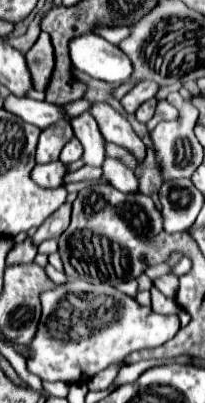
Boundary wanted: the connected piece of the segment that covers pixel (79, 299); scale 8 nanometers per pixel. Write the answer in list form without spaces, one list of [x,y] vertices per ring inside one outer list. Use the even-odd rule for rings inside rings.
[[[65,281],[55,289],[41,293],[41,319],[39,329],[29,343],[27,371],[37,375],[41,381],[63,381],[71,383],[87,383],[93,375],[107,369],[115,361],[123,361],[129,353],[147,347],[159,347],[167,343],[179,331],[177,315],[159,315],[151,307],[139,305],[133,297],[117,291],[111,285],[91,285],[87,281]]]

